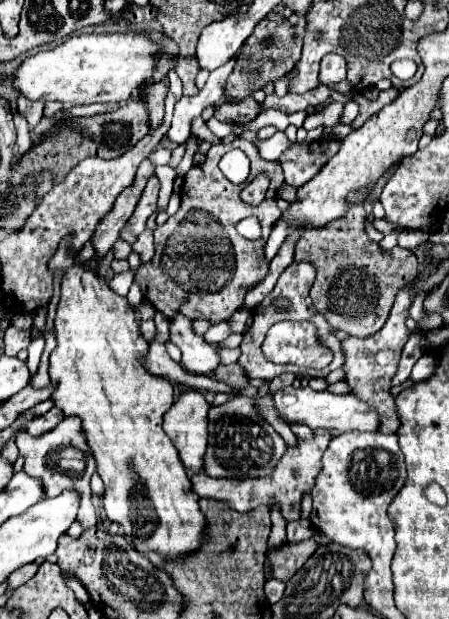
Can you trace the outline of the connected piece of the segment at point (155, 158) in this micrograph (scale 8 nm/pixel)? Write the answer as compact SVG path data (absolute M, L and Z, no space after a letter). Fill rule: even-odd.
M157 149L148 155L148 159L154 165L168 165L171 160L171 151L168 149Z

